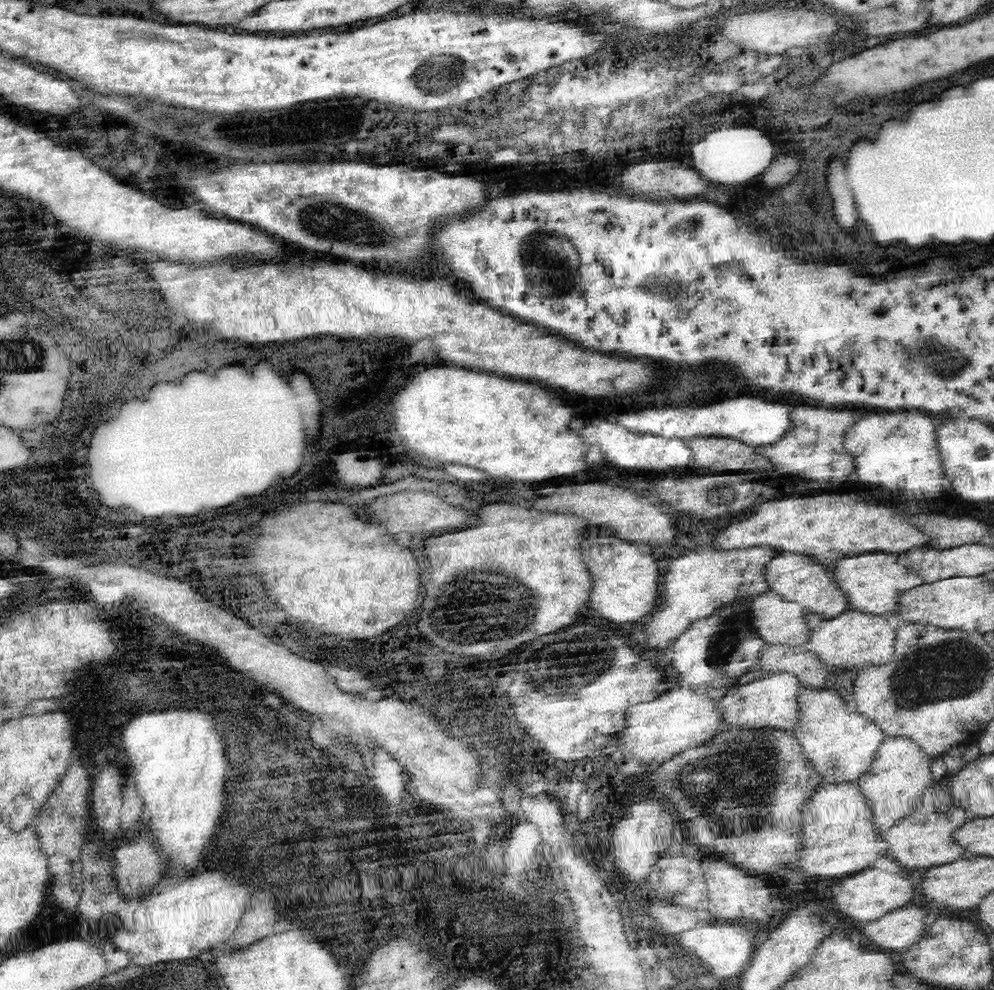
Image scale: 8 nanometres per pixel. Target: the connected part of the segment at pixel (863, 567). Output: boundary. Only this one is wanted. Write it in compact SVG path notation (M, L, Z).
M858 554L842 558L832 566L834 582L844 594L848 608L852 612L864 612L870 616L884 616L896 608L896 596L908 592L916 586L922 586L922 578L904 566L900 566L896 554Z

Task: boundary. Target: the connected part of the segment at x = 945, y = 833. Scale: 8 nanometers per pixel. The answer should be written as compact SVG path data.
M938 784L922 792L918 808L910 816L900 820L896 826L886 830L882 834L882 842L888 848L888 858L896 860L902 868L908 868L910 872L916 868L936 868L954 862L958 856L964 856L962 848L952 840L954 830L960 828L964 822L968 822L966 812L962 808L952 806L948 790Z

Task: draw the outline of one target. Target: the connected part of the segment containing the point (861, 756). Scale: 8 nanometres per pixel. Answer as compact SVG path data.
M800 688L796 696L796 712L798 720L790 730L792 738L800 746L800 754L804 756L806 764L812 766L814 774L818 774L822 780L822 786L856 782L872 768L872 756L886 736L882 736L874 724L864 720L854 710L850 712L844 698L836 690Z

